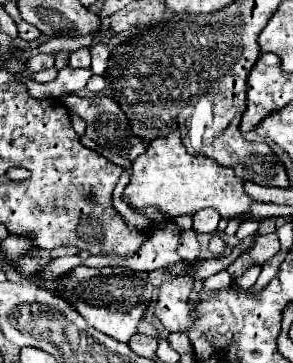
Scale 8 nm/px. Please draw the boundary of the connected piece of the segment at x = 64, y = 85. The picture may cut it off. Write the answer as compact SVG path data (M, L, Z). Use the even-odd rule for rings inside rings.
M63 68L59 70L59 76L53 82L39 84L34 80L24 82L31 97L34 98L60 98L63 93L85 88L87 80L91 78L91 70L75 70L75 68Z

